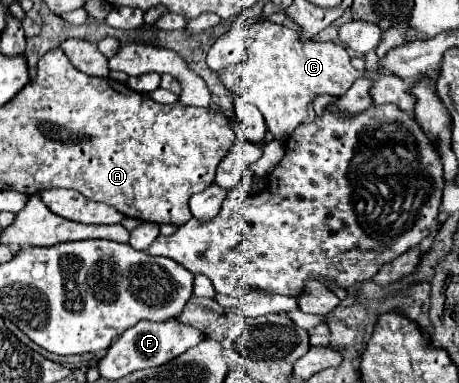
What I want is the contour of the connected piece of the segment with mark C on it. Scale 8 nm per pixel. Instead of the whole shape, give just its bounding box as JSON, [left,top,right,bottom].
[220,16,416,141]

